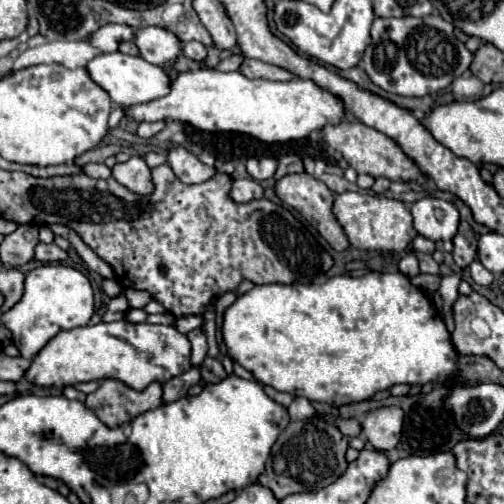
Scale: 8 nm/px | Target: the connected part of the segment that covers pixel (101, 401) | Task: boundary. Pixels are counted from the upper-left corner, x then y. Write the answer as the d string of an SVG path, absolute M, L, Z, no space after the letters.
M118 380L100 382L98 390L86 396L84 402L106 426L116 428L138 414L154 410L162 404L162 386L150 384L146 390L134 390Z

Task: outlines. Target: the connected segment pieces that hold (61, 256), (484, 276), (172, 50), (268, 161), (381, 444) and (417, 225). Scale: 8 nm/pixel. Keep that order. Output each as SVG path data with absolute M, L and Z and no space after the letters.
M38 242L36 250L34 250L34 258L40 260L40 262L66 262L68 260L68 254L64 250L60 250L56 244L44 244L44 242Z
M474 260L474 262L470 264L470 274L472 274L474 282L480 284L480 286L490 286L490 284L492 284L492 272L488 272L488 270L480 264L480 260Z
M148 26L138 30L134 42L140 48L140 56L144 60L162 68L170 68L182 54L182 42L166 28Z
M250 158L246 162L246 170L254 180L268 180L276 172L276 160L274 158Z
M398 406L378 408L362 418L362 434L376 450L386 452L398 444L402 422L404 422L404 412Z
M426 196L412 206L414 230L428 240L452 240L458 230L458 210L454 204Z

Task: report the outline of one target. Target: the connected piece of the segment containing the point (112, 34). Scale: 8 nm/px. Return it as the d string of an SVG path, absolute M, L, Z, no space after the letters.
M108 24L102 26L96 34L92 34L90 42L100 48L102 52L116 52L118 50L118 42L126 42L126 40L134 40L134 28L126 26L126 24Z

